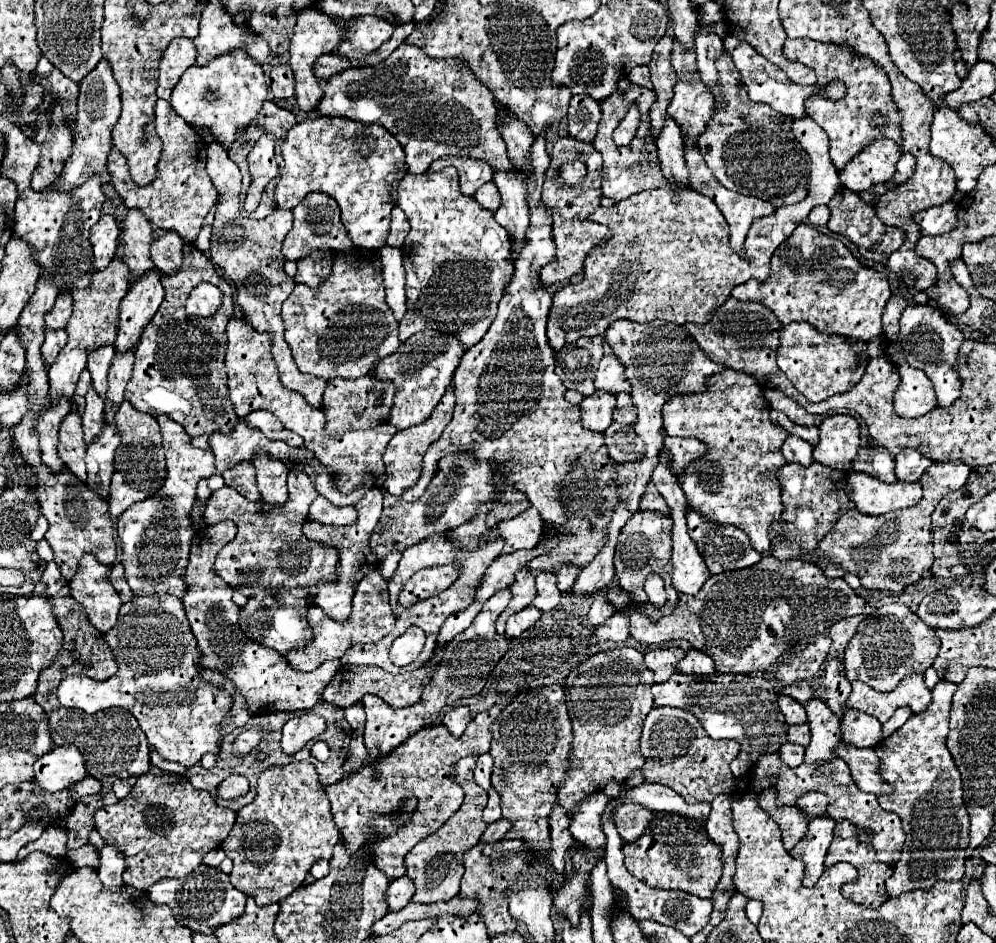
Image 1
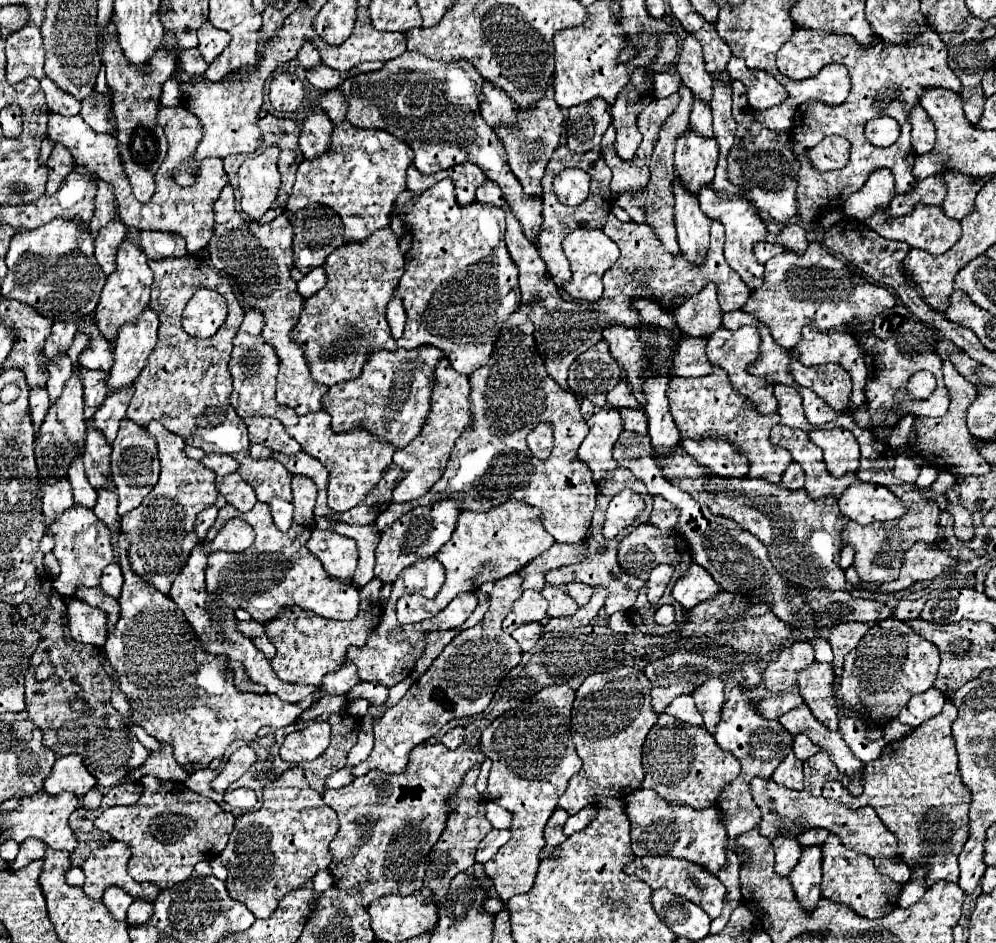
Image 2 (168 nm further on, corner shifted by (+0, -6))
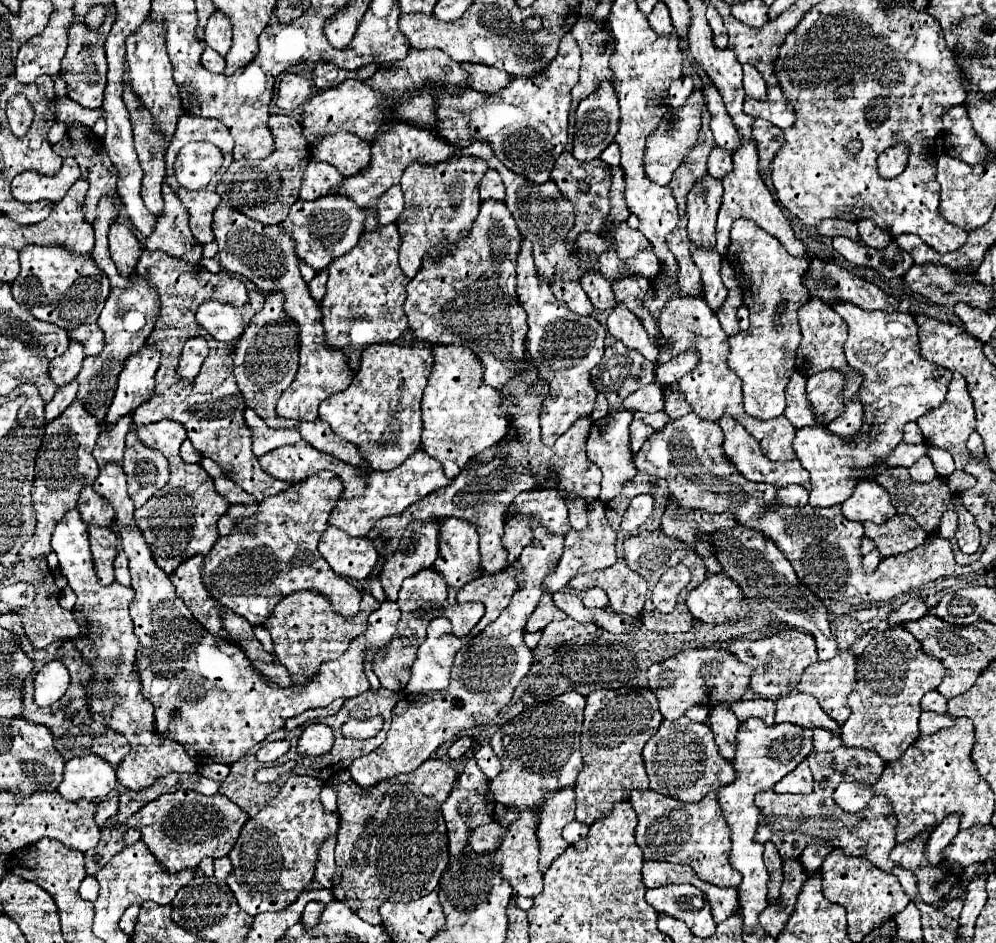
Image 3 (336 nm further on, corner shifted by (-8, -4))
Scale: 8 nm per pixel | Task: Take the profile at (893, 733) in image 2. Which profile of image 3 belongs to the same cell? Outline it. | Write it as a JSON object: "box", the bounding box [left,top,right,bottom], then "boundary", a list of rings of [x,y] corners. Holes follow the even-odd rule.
{"box":[920,710,956,736],"boundary":[[[924,710],[920,716],[920,732],[924,736],[930,736],[930,734],[938,732],[940,728],[954,726],[954,720],[956,720],[956,716],[950,716],[948,712],[946,714],[934,714],[930,710]]]}

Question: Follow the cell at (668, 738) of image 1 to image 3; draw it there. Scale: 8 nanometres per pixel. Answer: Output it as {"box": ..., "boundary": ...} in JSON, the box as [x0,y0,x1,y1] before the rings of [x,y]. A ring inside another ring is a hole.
{"box":[642,716,736,802],"boundary":[[[686,716],[672,722],[664,720],[658,732],[644,746],[642,760],[650,778],[650,788],[684,802],[700,802],[708,792],[718,790],[736,778],[734,766],[720,758],[710,726],[692,722]]]}

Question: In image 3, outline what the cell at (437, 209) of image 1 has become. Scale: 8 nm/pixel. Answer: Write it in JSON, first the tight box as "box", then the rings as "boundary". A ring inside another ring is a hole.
{"box":[404,202,528,388],"boundary":[[[482,202],[480,216],[476,218],[468,238],[460,240],[452,256],[432,260],[426,258],[422,270],[410,280],[406,288],[404,310],[416,340],[428,344],[456,344],[476,350],[484,366],[484,382],[492,388],[504,388],[508,380],[526,370],[524,338],[528,332],[526,314],[516,302],[516,258],[520,254],[522,236],[504,202]]]}

